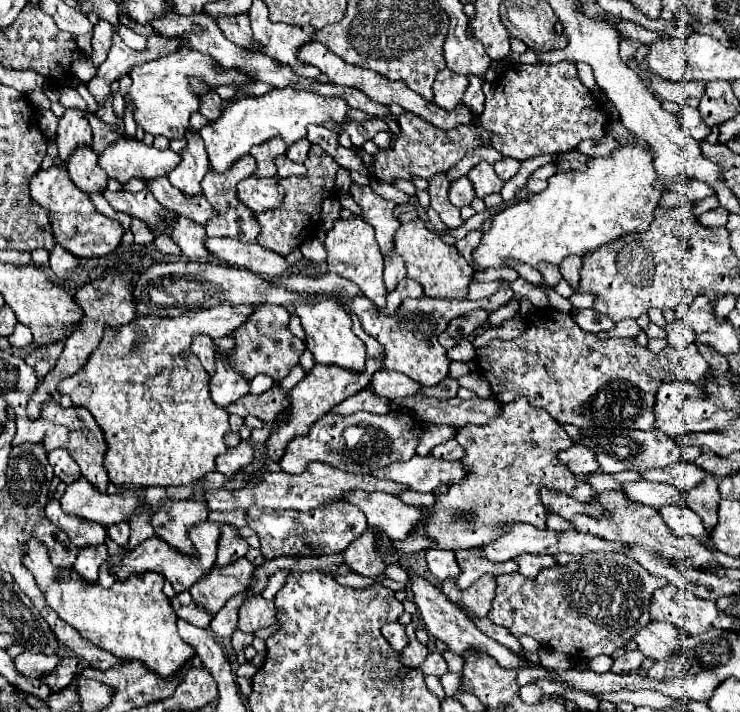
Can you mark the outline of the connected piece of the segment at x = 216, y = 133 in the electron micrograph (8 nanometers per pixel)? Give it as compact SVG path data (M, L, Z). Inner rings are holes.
M293 87L273 89L261 97L241 95L239 99L233 99L221 111L219 119L209 121L199 131L199 135L205 141L213 171L221 173L221 171L227 171L231 163L235 163L237 159L247 155L253 145L261 145L263 141L269 141L277 135L287 145L293 145L295 141L305 137L307 125L323 125L327 121L343 123L349 115L349 109L351 107L341 97L321 97L317 93L301 91L301 89L293 89Z

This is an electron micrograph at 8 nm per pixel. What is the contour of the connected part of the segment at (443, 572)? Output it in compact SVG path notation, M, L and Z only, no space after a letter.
M431 547L431 549L425 551L425 561L427 561L429 571L439 581L445 581L449 577L457 577L459 575L459 567L457 567L457 561L455 561L453 551L445 551L445 549L439 549L439 547Z

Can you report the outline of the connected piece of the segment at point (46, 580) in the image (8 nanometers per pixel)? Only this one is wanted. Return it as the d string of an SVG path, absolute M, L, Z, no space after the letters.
M29 539L23 551L23 563L35 575L49 607L103 651L125 661L139 659L161 677L175 675L175 671L193 657L193 647L183 643L177 633L177 615L169 597L163 593L163 575L155 571L133 573L125 581L115 581L111 589L103 589L99 583L85 581L73 567L57 569L49 559L47 547L37 539Z

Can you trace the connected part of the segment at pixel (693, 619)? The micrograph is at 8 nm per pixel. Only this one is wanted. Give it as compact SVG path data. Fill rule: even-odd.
M665 585L653 593L651 599L651 619L669 621L683 635L701 635L713 627L719 609L715 601L701 599L675 585Z

